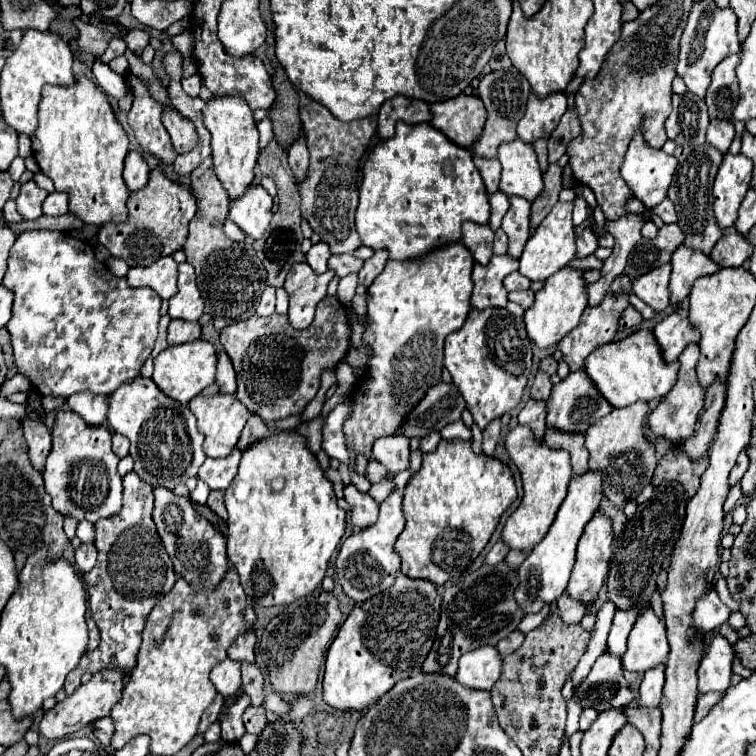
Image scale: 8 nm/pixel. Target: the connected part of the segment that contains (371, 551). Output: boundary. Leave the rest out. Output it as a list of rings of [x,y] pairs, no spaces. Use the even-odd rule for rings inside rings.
[[[391,492],[389,498],[383,500],[379,506],[379,520],[373,526],[349,536],[339,550],[337,578],[339,578],[345,594],[349,598],[353,598],[357,604],[387,590],[395,582],[395,576],[401,566],[401,558],[395,554],[393,544],[405,528],[405,518],[401,512],[401,498],[403,496],[399,492]]]

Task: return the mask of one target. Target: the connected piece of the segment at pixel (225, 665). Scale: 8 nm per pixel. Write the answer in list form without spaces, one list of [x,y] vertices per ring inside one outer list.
[[[225,658],[223,662],[213,666],[211,682],[215,684],[217,692],[223,694],[225,698],[237,694],[241,688],[241,664],[237,660]]]

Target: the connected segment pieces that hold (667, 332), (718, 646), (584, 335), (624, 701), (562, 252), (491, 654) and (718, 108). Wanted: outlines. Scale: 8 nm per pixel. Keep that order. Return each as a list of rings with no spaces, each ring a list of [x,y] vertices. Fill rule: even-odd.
[[[685,298],[675,312],[665,316],[655,328],[653,334],[661,344],[663,358],[667,362],[677,360],[677,356],[691,342],[699,342],[699,330],[695,330],[689,322],[689,298]]]
[[[715,634],[703,654],[699,664],[699,694],[713,692],[713,690],[727,690],[731,680],[731,662],[733,662],[733,648],[721,636]]]
[[[621,274],[621,278],[615,278],[615,282],[611,284],[611,290],[607,292],[605,300],[603,300],[599,306],[595,306],[595,308],[587,306],[587,310],[585,310],[583,316],[581,316],[579,326],[575,326],[575,328],[559,342],[559,348],[561,348],[561,352],[563,352],[563,360],[569,364],[571,372],[579,370],[579,368],[585,364],[587,356],[589,356],[597,346],[609,344],[609,342],[615,340],[617,320],[619,320],[623,308],[629,306],[629,300],[627,300],[629,290],[631,290],[631,278],[627,278],[625,274]]]
[[[605,652],[597,658],[593,670],[579,688],[579,700],[583,708],[595,708],[597,712],[621,708],[635,700],[635,692],[629,688],[623,676],[623,664],[619,656]]]
[[[557,202],[525,244],[525,250],[519,258],[521,262],[519,272],[529,280],[547,280],[551,274],[555,274],[575,258],[575,230],[571,222],[571,210],[573,202]]]
[[[483,646],[463,654],[459,660],[457,680],[459,684],[475,690],[491,690],[501,676],[503,658],[499,656],[497,646]]]
[[[737,54],[727,56],[713,70],[713,80],[705,96],[705,104],[709,108],[711,118],[731,118],[739,102],[739,82],[735,76],[737,62]]]

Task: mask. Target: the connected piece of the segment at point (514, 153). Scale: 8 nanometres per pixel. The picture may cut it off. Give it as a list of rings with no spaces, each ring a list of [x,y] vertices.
[[[515,140],[503,144],[497,156],[503,166],[499,192],[503,192],[509,198],[519,196],[527,202],[533,202],[543,190],[543,176],[533,146]]]

